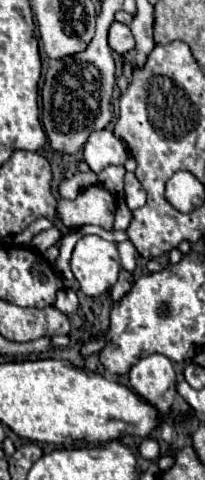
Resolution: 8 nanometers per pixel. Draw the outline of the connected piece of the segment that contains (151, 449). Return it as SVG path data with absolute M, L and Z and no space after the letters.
M148 438L148 440L142 440L140 444L140 454L146 458L146 460L156 460L158 458L158 452L160 452L160 446L154 438Z

